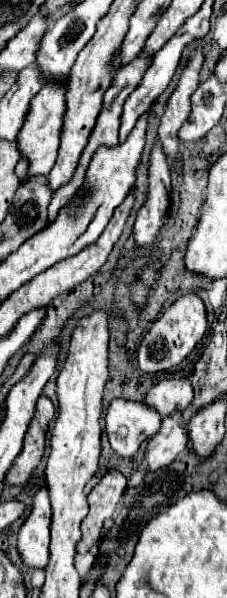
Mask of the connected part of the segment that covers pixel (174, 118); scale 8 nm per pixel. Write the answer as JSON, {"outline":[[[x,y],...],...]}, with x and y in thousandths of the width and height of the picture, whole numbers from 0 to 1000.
{"outline":[[[859,87],[815,114],[815,120],[789,130],[789,140],[771,147],[771,154],[753,157],[753,164],[736,167],[736,181],[727,191],[709,197],[709,211],[700,211],[700,237],[718,244],[718,254],[736,264],[780,268],[789,261],[789,214],[815,204],[815,197],[833,194],[841,184],[841,157],[850,151],[868,151],[877,140],[877,117],[894,107],[894,90]]]}

